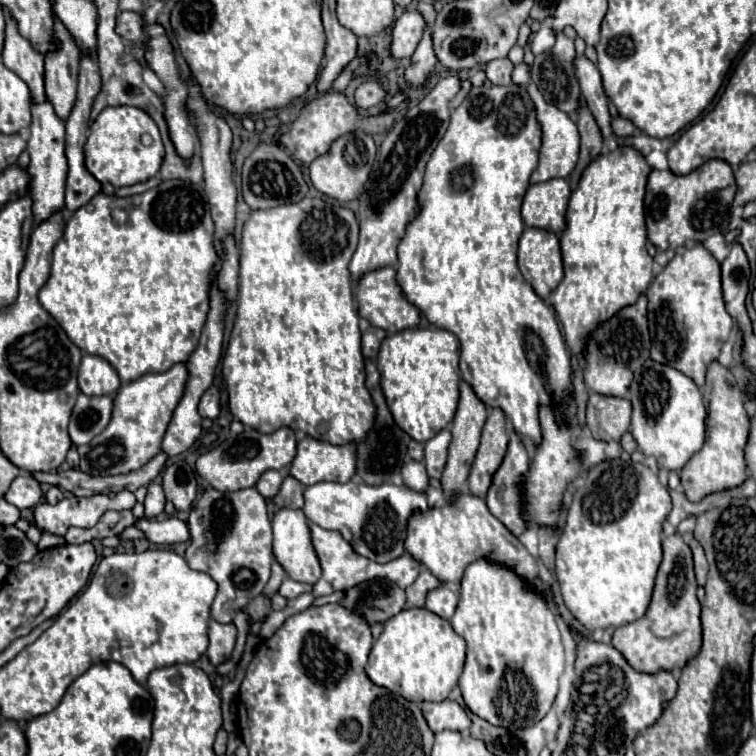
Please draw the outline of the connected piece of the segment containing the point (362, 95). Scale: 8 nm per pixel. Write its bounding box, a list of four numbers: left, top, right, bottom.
[356,82,386,110]

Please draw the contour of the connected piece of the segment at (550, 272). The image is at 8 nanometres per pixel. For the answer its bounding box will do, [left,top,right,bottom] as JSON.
[518,228,562,300]

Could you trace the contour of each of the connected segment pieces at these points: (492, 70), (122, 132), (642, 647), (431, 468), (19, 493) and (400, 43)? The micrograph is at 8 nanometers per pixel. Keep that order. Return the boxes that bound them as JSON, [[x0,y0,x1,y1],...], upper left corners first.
[[484,58,514,86],[84,106,164,186],[612,534,702,674],[424,430,450,478],[4,474,42,510],[390,10,426,58]]

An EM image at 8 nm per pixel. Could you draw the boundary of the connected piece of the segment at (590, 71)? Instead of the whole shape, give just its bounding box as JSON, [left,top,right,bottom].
[574,56,612,140]

